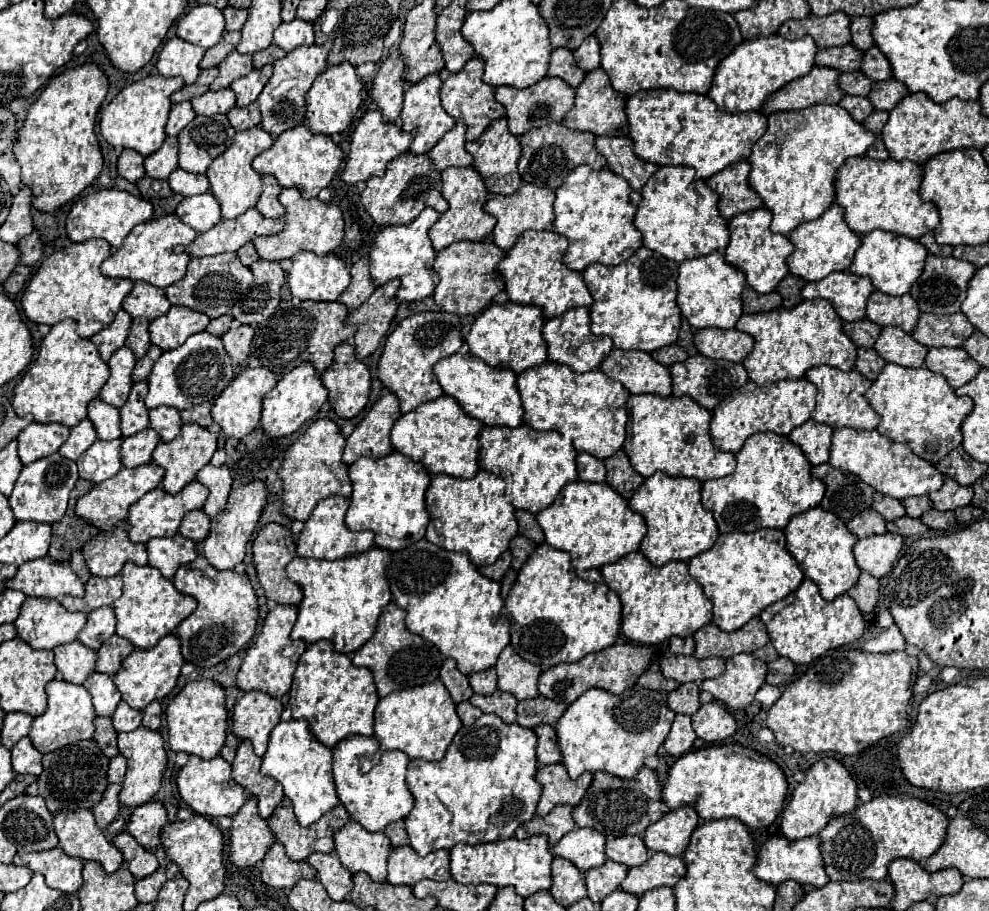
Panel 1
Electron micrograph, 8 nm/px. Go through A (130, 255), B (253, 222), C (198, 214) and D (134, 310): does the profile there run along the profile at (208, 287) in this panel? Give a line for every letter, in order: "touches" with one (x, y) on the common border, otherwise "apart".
A: touches (183, 277)
B: touches (214, 255)
C: apart
D: touches (167, 297)

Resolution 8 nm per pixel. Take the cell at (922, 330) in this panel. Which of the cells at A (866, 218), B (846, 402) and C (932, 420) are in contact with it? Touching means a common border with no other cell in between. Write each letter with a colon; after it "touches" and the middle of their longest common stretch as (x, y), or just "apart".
A: apart
B: apart
C: apart

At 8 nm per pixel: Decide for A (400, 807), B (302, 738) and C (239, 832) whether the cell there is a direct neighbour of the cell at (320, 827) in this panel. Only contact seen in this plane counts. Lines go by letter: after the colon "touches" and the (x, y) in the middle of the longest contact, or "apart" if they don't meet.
A: touches (346, 810)
B: touches (296, 816)
C: touches (271, 829)

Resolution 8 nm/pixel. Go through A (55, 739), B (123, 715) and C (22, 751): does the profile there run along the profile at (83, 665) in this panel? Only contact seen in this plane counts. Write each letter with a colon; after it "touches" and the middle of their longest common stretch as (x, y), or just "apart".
A: touches (69, 681)
B: apart
C: apart

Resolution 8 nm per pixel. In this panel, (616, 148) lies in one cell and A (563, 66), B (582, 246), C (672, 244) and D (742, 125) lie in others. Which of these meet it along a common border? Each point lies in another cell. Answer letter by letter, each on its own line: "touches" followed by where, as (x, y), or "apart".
A: apart
B: touches (624, 179)
C: touches (650, 177)
D: touches (638, 155)

